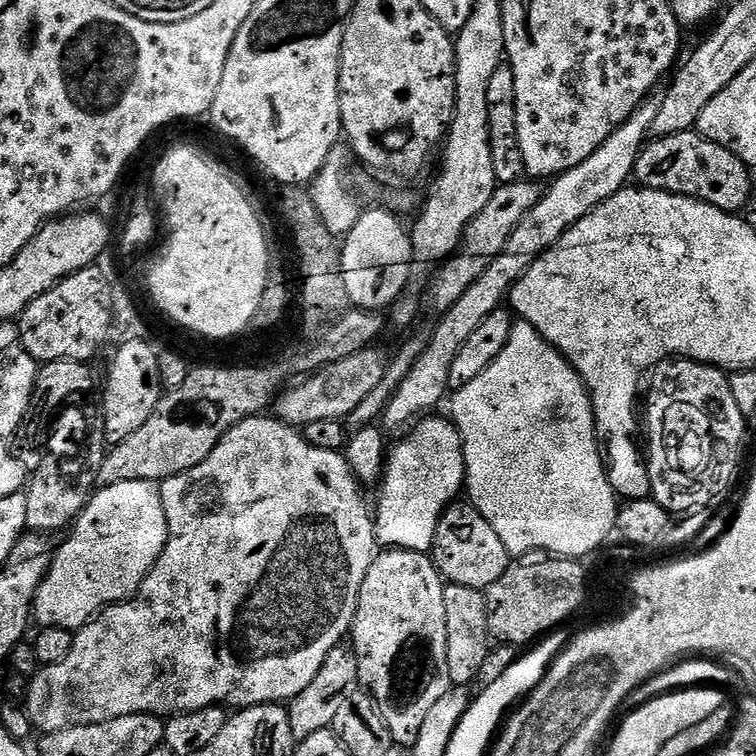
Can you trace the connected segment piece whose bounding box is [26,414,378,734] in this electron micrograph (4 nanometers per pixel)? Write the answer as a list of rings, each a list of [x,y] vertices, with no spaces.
[[[272,414],[254,415],[234,425],[200,465],[163,481],[160,493],[162,510],[166,510],[168,541],[159,562],[150,569],[148,577],[140,583],[140,591],[131,600],[105,608],[75,633],[70,658],[61,664],[43,665],[27,681],[26,711],[33,729],[37,733],[47,734],[66,730],[70,726],[90,726],[143,712],[171,718],[213,706],[233,704],[233,709],[239,710],[259,704],[291,702],[300,696],[318,677],[327,655],[341,647],[343,640],[340,639],[343,636],[345,639],[351,633],[362,594],[362,582],[366,582],[366,574],[378,555],[374,512],[370,504],[368,508],[365,489],[350,470],[348,461],[343,458],[316,460],[316,457],[318,451],[301,429],[284,424]]]

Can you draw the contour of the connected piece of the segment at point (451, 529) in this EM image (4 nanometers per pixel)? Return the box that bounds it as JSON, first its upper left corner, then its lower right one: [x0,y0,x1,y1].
[434,502,510,590]

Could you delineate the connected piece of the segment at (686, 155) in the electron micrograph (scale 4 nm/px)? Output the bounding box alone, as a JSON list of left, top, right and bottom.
[634,130,752,214]

